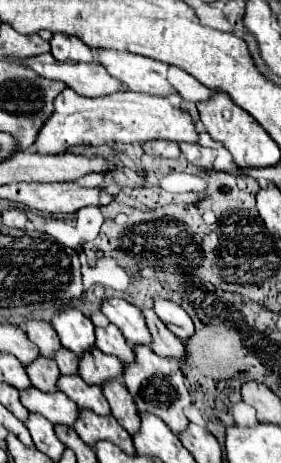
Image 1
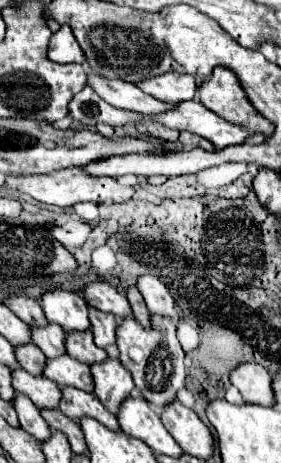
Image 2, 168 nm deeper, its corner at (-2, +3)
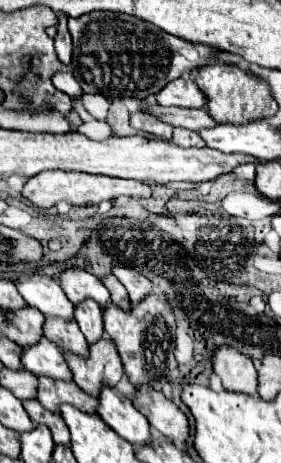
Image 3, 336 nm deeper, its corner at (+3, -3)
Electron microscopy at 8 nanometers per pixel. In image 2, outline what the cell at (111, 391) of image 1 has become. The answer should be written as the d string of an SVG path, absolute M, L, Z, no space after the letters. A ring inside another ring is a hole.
M113 358L93 364L91 374L95 380L95 396L111 414L119 414L123 400L127 400L135 388L131 374L121 366L119 360Z

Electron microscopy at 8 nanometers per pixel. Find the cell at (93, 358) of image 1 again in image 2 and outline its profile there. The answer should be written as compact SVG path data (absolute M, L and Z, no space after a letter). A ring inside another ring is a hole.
M69 332L67 334L67 354L89 366L97 362L105 362L109 358L105 350L95 346L91 332Z

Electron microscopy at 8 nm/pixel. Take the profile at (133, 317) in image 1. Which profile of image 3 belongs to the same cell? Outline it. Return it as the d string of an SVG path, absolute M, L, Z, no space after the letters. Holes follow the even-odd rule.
M68 268L58 276L58 280L72 304L78 304L82 298L92 298L100 304L100 308L104 308L110 302L106 286L102 286L102 282L94 274L82 268Z

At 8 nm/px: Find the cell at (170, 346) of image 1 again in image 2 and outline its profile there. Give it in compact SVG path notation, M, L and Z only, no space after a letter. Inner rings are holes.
M131 286L131 288L127 290L127 300L129 300L131 308L133 308L135 320L137 320L143 328L151 328L151 314L149 314L149 310L147 310L147 306L145 306L145 300L143 300L141 292L139 292L135 286Z

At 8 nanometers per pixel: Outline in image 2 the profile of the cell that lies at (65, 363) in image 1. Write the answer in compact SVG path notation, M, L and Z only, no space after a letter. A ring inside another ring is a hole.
M49 324L47 328L33 328L31 338L47 358L59 358L67 352L65 350L65 332L57 324Z

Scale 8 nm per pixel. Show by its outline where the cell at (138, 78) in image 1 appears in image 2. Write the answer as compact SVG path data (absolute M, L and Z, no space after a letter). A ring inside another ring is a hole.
M165 72L161 76L153 76L147 80L137 82L137 86L163 100L163 102L183 102L183 100L193 100L197 84L195 78L189 74L179 74L179 72Z

